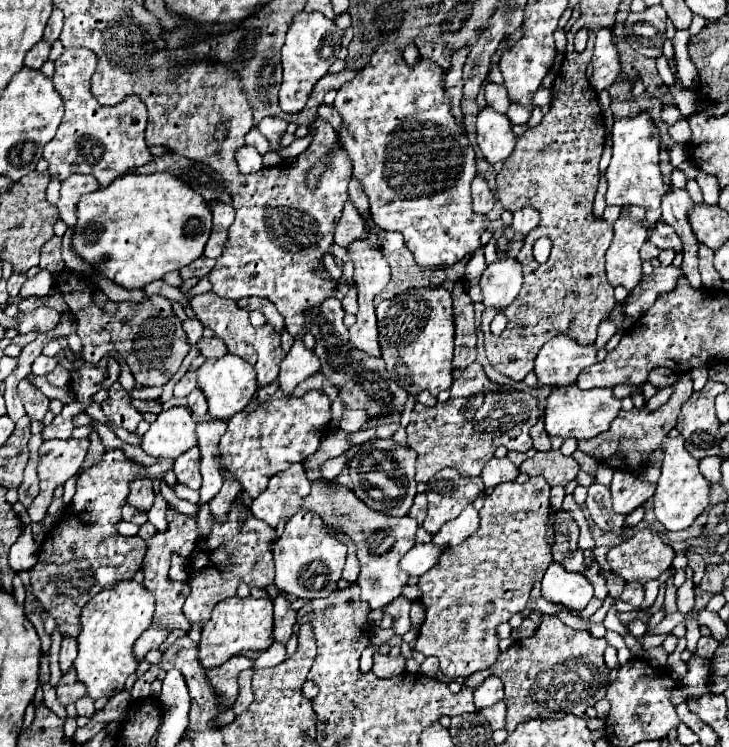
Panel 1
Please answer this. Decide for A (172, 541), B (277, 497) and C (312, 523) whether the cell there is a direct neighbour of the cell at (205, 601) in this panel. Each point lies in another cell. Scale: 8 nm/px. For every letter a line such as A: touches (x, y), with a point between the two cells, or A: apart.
A: touches (184, 602)
B: touches (260, 519)
C: touches (273, 561)

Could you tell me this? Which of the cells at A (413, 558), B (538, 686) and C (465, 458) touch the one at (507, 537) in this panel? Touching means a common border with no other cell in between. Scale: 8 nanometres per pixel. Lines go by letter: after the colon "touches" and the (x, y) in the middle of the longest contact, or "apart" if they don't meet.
A: touches (433, 565)
B: touches (484, 669)
C: apart

